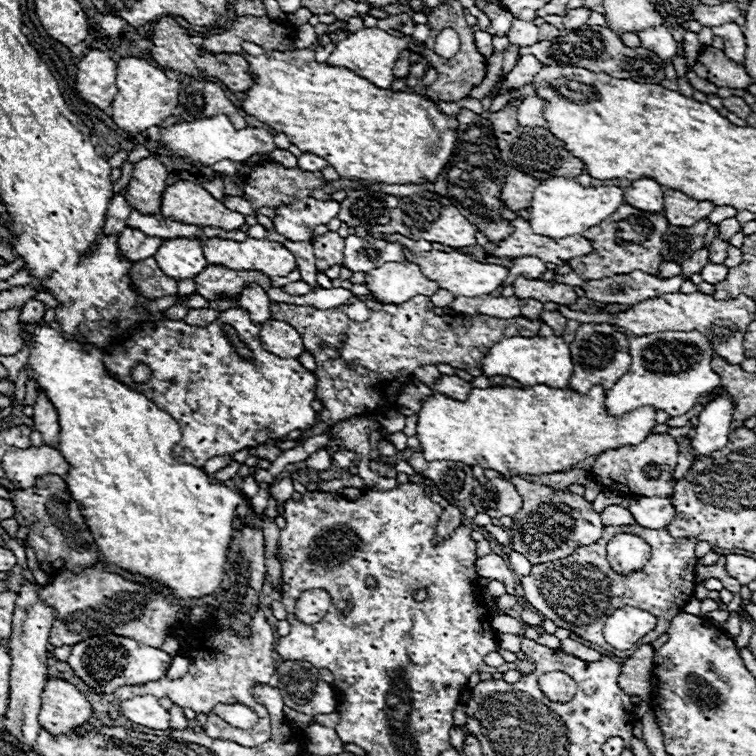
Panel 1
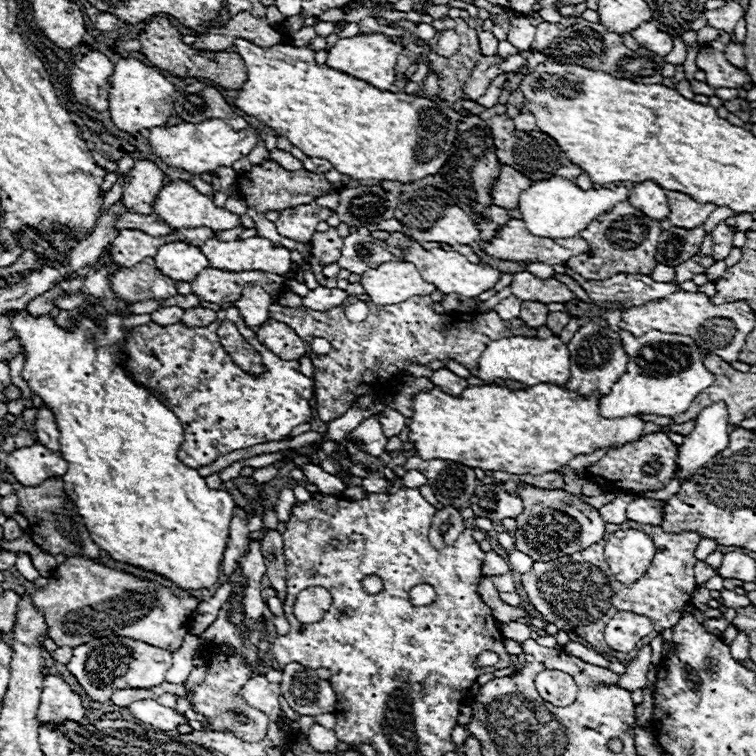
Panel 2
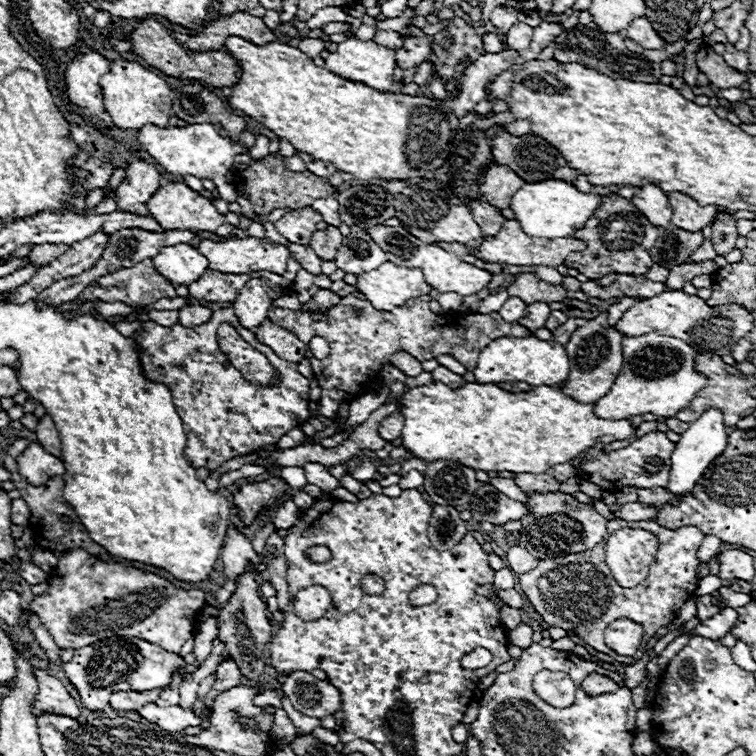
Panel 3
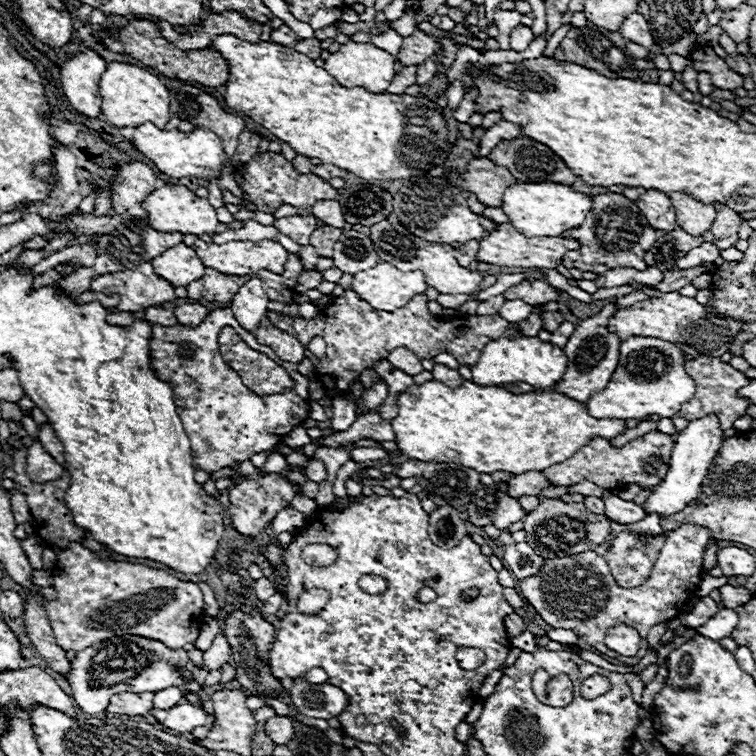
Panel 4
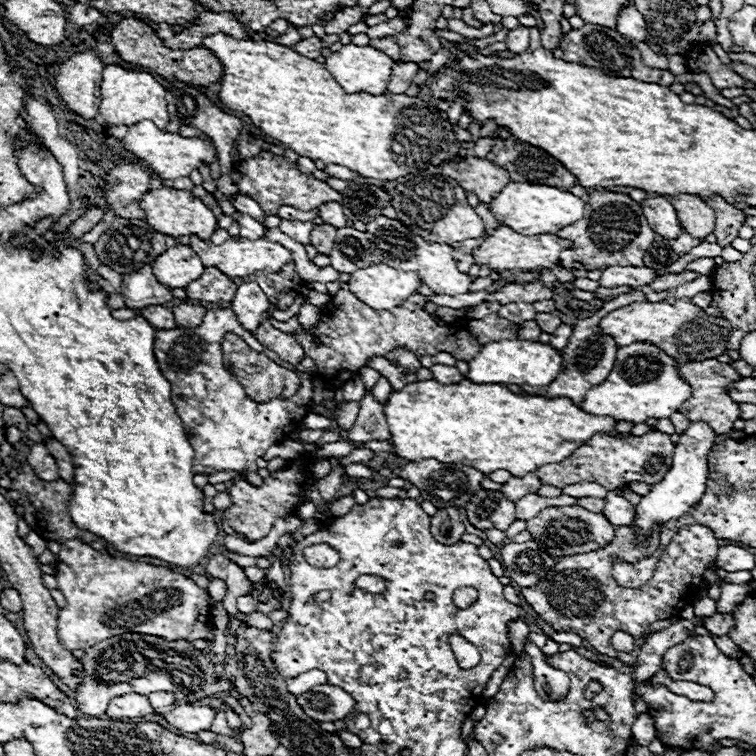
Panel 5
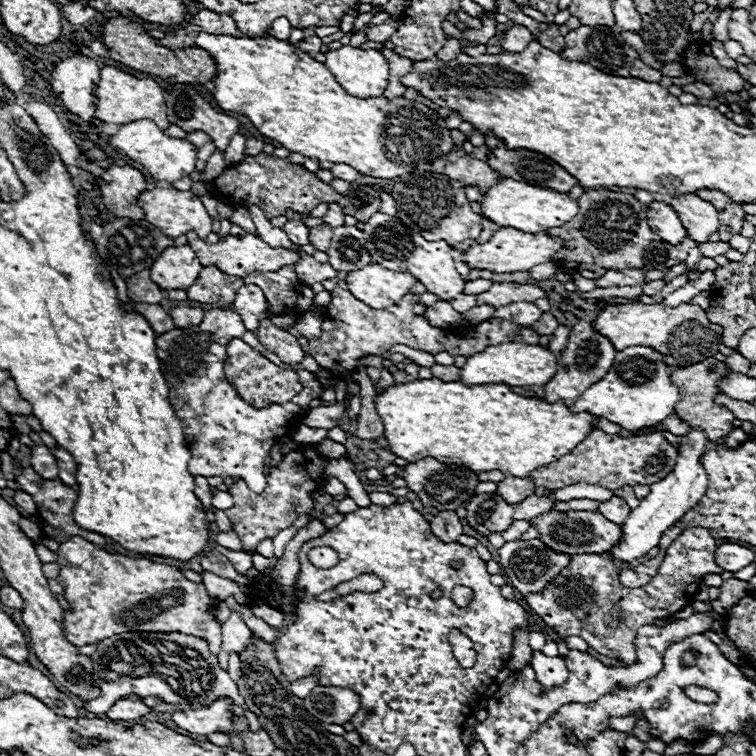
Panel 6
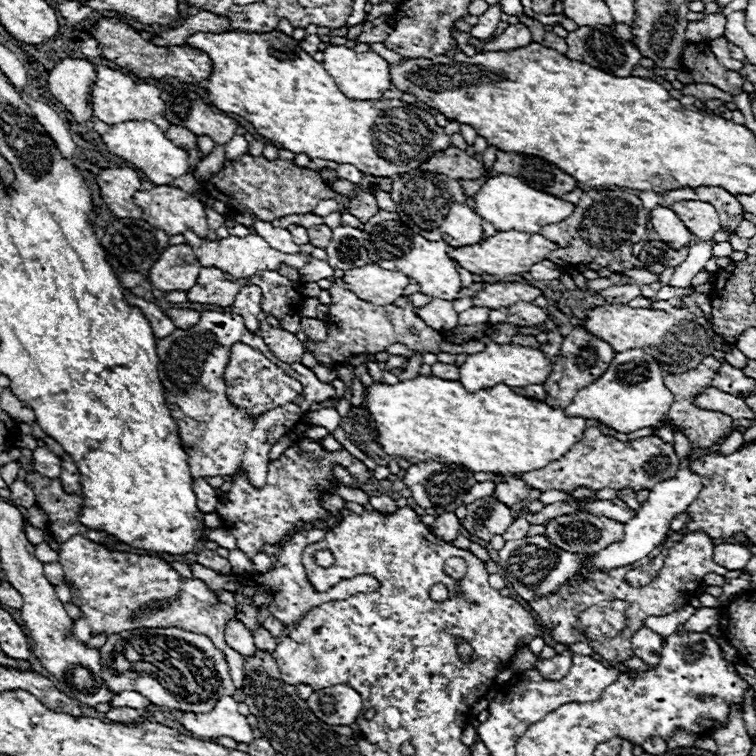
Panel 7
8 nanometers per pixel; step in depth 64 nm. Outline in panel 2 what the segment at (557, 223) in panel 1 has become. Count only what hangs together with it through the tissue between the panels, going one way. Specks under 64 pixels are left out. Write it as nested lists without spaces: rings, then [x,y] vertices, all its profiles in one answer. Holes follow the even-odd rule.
[[[554,176],[550,180],[534,182],[528,190],[522,192],[518,198],[518,212],[520,220],[524,220],[530,234],[540,238],[574,238],[578,236],[594,218],[598,218],[602,212],[610,210],[616,202],[622,202],[628,198],[628,188],[618,186],[614,190],[600,188],[600,190],[580,190],[574,182]]]

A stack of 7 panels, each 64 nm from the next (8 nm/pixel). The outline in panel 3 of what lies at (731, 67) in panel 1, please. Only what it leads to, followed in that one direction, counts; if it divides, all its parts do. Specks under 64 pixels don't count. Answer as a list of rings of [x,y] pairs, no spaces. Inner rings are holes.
[[[708,44],[700,46],[696,52],[696,66],[700,72],[704,72],[710,80],[710,86],[716,90],[726,90],[726,88],[738,88],[748,80],[746,74],[732,70],[720,54],[716,54]]]

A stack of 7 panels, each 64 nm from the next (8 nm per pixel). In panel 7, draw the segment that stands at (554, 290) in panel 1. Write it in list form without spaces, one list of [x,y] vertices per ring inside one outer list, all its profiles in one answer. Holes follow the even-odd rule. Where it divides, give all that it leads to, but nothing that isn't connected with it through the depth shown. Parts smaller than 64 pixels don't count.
[[[496,282],[496,284],[486,284],[482,290],[478,290],[472,296],[472,304],[490,310],[500,310],[502,306],[510,306],[518,300],[532,302],[538,296],[542,296],[542,292],[534,286],[520,282]]]

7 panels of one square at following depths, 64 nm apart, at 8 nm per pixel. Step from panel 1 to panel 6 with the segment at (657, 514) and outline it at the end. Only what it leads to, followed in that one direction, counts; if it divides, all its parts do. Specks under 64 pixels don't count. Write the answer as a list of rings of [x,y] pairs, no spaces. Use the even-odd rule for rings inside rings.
[[[614,496],[614,498],[608,500],[608,502],[602,502],[596,512],[604,514],[606,518],[610,518],[610,522],[618,522],[618,526],[622,526],[622,524],[626,522],[626,518],[630,516],[628,504],[626,504],[622,498],[618,498],[618,496]]]

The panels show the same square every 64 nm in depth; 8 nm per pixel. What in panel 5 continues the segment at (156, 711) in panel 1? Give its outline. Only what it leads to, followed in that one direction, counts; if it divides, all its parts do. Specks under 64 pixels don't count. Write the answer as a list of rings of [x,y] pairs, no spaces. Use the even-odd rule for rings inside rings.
[[[184,704],[184,706],[176,706],[172,712],[166,712],[166,714],[162,714],[162,716],[164,716],[174,728],[178,728],[178,730],[182,730],[182,732],[198,734],[198,732],[202,732],[202,730],[210,730],[216,712],[218,712],[218,708]]]

